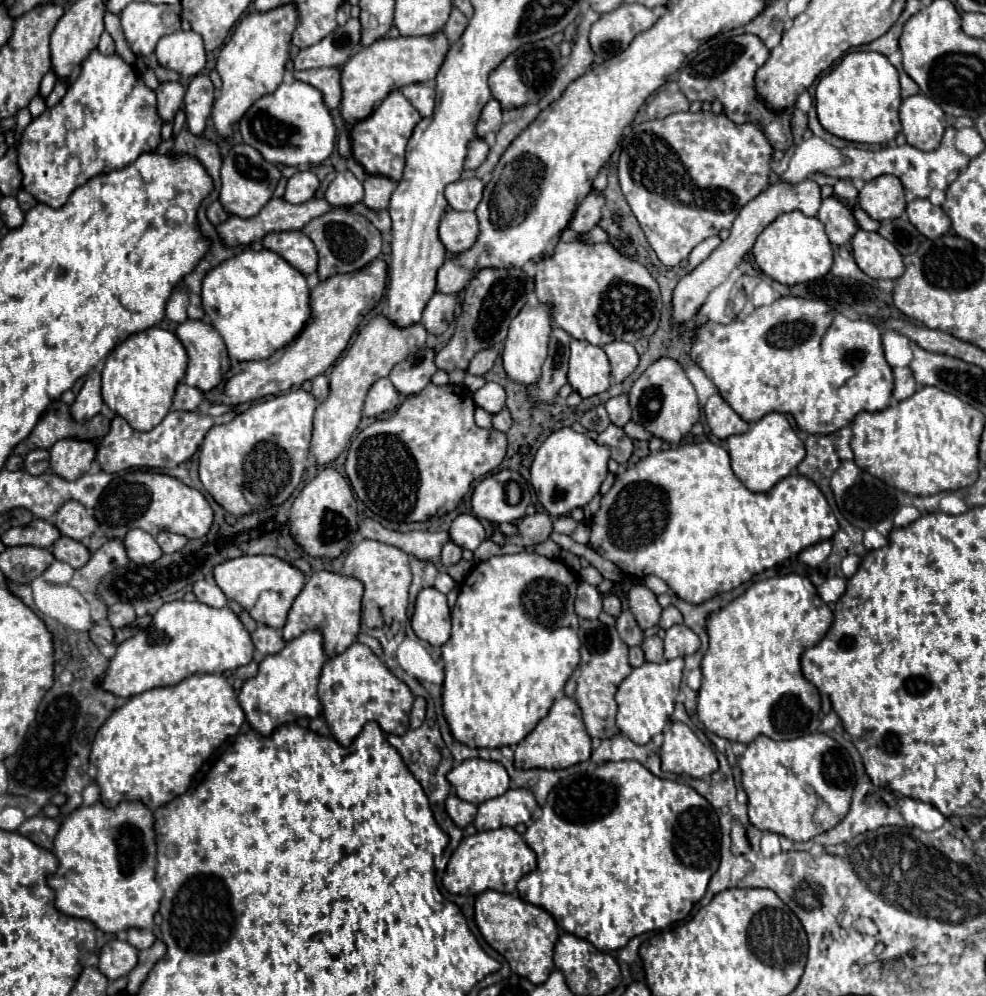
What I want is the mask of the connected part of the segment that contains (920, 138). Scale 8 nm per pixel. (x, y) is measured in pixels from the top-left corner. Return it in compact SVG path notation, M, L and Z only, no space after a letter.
M922 93L902 99L900 121L908 145L922 151L936 149L948 127L946 113Z

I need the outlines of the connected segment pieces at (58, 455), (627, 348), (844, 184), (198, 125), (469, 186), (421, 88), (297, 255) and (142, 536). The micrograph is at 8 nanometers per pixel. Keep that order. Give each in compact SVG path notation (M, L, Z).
M68 437L54 443L54 447L50 449L50 465L56 471L56 475L74 481L90 469L94 455L96 455L94 441L78 441Z
M614 341L604 347L610 367L612 367L612 377L614 381L626 379L636 367L638 367L638 353L632 343L626 341Z
M840 179L840 181L834 185L834 197L840 199L846 207L854 207L856 197L858 197L858 191L856 191L856 187L852 185L850 179Z
M200 73L190 81L184 97L188 129L194 135L200 135L204 131L206 119L210 117L210 111L212 111L212 103L214 103L214 85L208 75Z
M472 177L472 179L460 179L460 181L450 183L446 187L444 195L446 195L452 209L474 211L482 199L482 189L484 189L484 183L476 177Z
M412 83L400 89L402 95L418 109L422 117L428 117L434 109L434 87L430 83Z
M284 231L284 233L268 233L262 239L264 249L270 249L284 257L292 267L296 267L302 275L310 275L318 267L318 255L314 243L302 231Z
M130 529L130 533L126 533L124 537L124 547L126 547L130 561L138 565L154 563L162 555L154 537L142 529Z

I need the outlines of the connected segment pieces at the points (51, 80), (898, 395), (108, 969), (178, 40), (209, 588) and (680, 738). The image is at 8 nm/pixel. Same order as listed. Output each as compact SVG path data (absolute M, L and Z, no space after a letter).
M52 69L52 71L48 71L48 73L44 75L42 85L40 85L40 95L42 95L42 97L48 97L48 95L52 93L56 79L58 79L58 75L56 75L56 71L54 71L54 69Z
M896 367L894 369L894 399L902 401L916 391L916 381L910 367Z
M112 939L100 951L98 969L108 979L118 979L118 977L128 975L136 967L136 963L138 963L136 957L138 957L138 949L134 949L128 941Z
M192 29L164 35L156 45L156 57L162 67L174 69L184 77L194 77L206 65L202 37Z
M204 579L194 583L194 595L196 595L198 601L202 601L210 607L226 607L226 603L228 603L222 589L216 583L208 583Z
M674 721L664 731L664 743L660 747L662 771L686 773L690 777L706 777L718 771L718 759L710 747L706 747L694 731Z

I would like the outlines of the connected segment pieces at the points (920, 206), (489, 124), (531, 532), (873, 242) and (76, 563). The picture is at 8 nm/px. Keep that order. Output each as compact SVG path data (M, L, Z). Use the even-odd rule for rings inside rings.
M916 199L908 203L906 213L910 217L910 223L928 239L940 237L950 229L950 217L928 199Z
M490 99L480 113L480 119L476 125L476 135L484 137L490 131L498 131L500 125L502 125L502 105L498 105L498 101Z
M538 511L530 517L524 517L520 523L518 523L518 529L520 529L520 535L518 535L518 541L520 545L528 547L528 545L536 545L536 543L542 543L550 537L552 533L552 519L546 511Z
M858 229L852 237L852 253L856 265L872 279L898 279L904 273L900 251L878 233Z
M64 535L54 543L52 553L54 553L54 557L58 561L64 561L64 563L72 565L74 569L86 565L86 561L90 559L90 551L88 551L88 547L84 543L74 541L70 537L64 537Z

